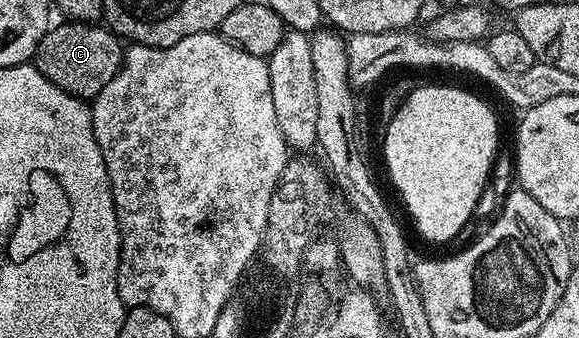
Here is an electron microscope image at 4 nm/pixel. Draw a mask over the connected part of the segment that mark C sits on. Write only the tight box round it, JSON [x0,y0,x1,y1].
[33,20,125,100]

